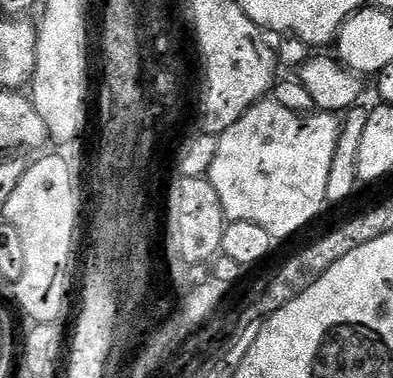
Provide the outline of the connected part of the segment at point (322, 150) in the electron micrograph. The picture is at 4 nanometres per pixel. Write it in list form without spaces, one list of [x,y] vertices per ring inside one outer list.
[[[265,99],[250,107],[244,120],[234,130],[235,136],[240,137],[221,136],[215,142],[210,158],[210,180],[214,191],[218,191],[218,199],[222,199],[225,218],[228,221],[258,223],[258,227],[266,227],[266,231],[270,231],[273,239],[292,237],[299,229],[306,228],[328,201],[330,165],[334,163],[341,124],[341,118],[331,113],[317,111],[303,117],[286,111],[286,107],[274,99]]]

